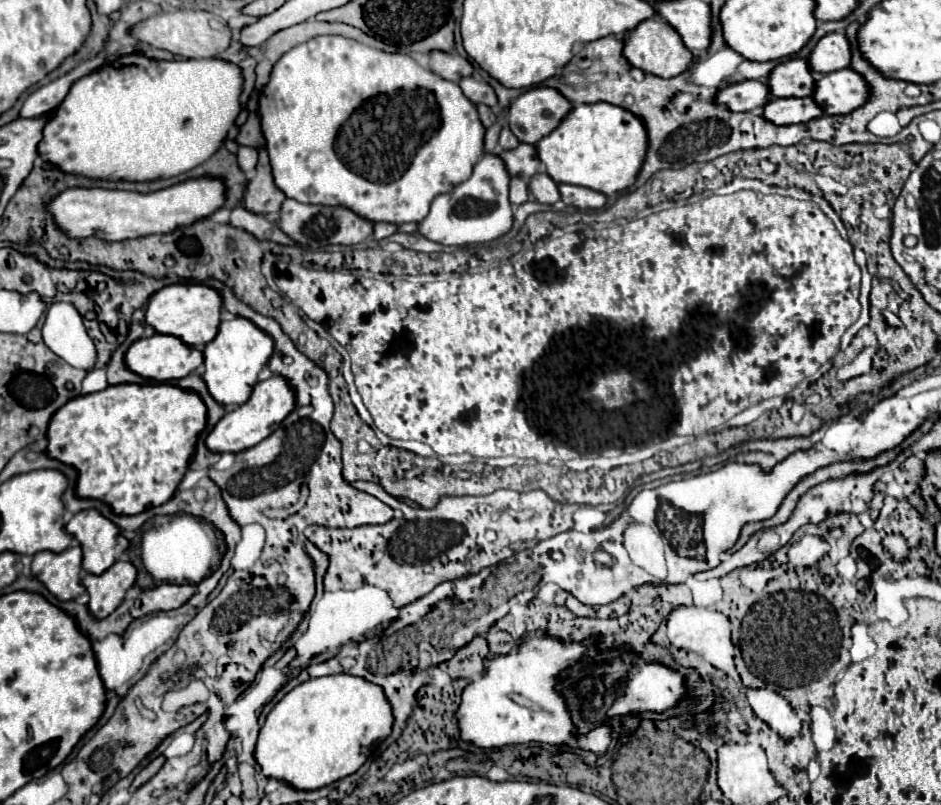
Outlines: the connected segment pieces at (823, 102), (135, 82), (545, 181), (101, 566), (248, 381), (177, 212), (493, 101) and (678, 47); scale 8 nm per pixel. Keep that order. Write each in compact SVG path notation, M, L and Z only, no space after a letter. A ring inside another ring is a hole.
M839 69L819 77L811 97L827 115L847 115L867 101L867 83L853 69Z
M123 55L103 65L91 75L81 77L55 115L49 119L39 157L55 163L59 169L93 179L151 181L175 177L207 161L223 143L229 125L239 113L239 93L243 77L237 65L219 59L155 61L143 55Z
M535 173L529 181L529 195L533 195L539 203L547 203L553 205L555 201L559 201L559 191L557 191L557 183L547 175L547 173Z
M95 509L73 515L65 529L79 541L83 549L83 569L91 575L101 575L107 571L129 547L129 541L121 535L119 527Z
M235 317L233 321L223 321L213 341L209 341L203 349L203 381L211 393L211 397L219 405L243 405L247 395L251 395L251 387L257 383L257 373L267 365L267 359L273 353L273 339L259 331L251 321L243 317Z
M187 179L173 187L155 193L137 191L113 191L101 187L71 187L57 193L45 203L45 211L51 215L59 231L69 239L97 237L103 241L123 241L135 239L151 233L169 233L177 227L191 225L213 211L217 211L225 201L225 187L219 179Z
M463 77L459 81L459 87L461 91L465 93L465 97L471 101L471 103L483 103L487 107L495 107L497 105L497 97L495 97L495 91L485 83L485 81L477 81L473 77Z
M659 16L645 19L635 29L625 33L623 57L629 61L631 67L657 75L657 77L675 77L679 73L683 73L693 61L691 51L687 51L683 47L683 41L679 39L679 35L675 35L675 31L671 31L671 27L667 27L665 19Z

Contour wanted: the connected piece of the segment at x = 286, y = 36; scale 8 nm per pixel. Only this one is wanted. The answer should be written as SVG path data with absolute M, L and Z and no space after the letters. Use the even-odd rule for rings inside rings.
M307 19L299 25L293 25L293 27L287 27L287 29L281 29L277 31L275 35L271 35L267 39L267 43L261 45L261 51L263 51L263 59L257 63L255 67L255 75L257 75L257 89L261 91L267 81L269 81L269 73L271 73L271 67L277 63L277 59L289 51L291 47L299 45L299 43L305 43L307 39L313 39L317 35L343 35L343 37L349 37L349 39L355 39L355 41L361 41L365 45L375 45L379 47L379 43L365 35L363 31L359 31L357 27L351 27L351 25L345 25L345 23L323 23L323 21L315 21L315 19Z

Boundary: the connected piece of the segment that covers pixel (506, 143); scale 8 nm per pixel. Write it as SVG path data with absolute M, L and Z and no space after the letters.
M503 125L503 129L501 129L499 145L501 145L501 149L511 149L511 147L517 147L519 145L519 141L515 139L515 135L511 133L511 129L507 125Z

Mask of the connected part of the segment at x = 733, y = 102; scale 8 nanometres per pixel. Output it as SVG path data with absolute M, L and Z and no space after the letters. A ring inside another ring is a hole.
M741 81L725 85L717 91L715 103L725 105L729 111L753 111L767 103L767 83Z

